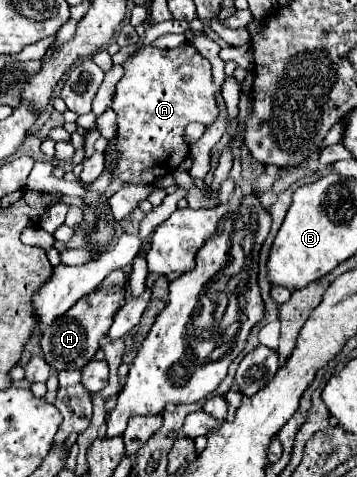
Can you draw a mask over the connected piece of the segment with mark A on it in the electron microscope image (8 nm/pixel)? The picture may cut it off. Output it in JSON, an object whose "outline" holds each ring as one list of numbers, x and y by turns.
{"outline":[[184,42,172,50,142,46,142,50,122,66,126,72,116,84,112,100,112,110,118,114,118,156,116,162,112,162,114,178,102,196,104,202,110,200,124,182,154,184,156,178,174,172,190,152,184,140,184,128,190,122,212,124,220,112,214,98,220,88,212,82,212,66,192,42]]}

